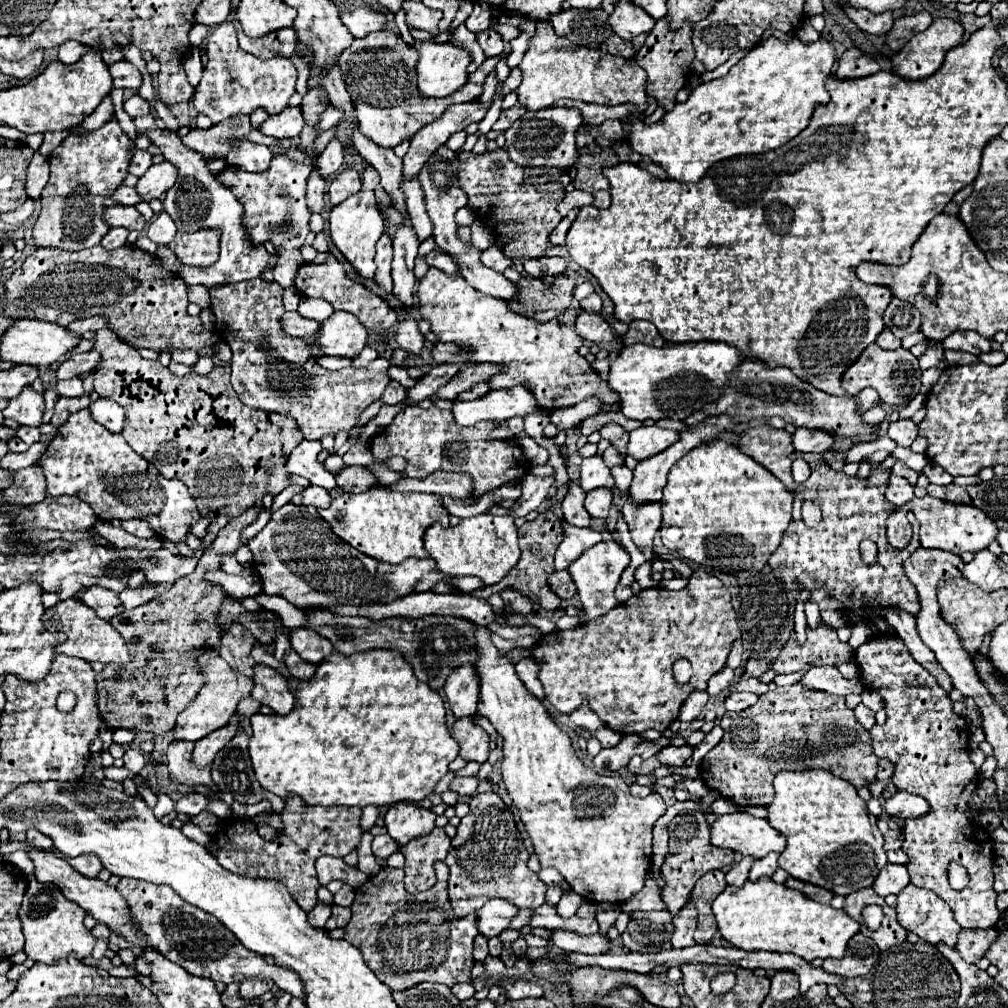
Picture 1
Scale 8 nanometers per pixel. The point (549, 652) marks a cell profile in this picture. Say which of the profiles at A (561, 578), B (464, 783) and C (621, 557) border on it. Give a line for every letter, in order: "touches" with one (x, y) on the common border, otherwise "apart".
A: apart
B: apart
C: touches (599, 616)

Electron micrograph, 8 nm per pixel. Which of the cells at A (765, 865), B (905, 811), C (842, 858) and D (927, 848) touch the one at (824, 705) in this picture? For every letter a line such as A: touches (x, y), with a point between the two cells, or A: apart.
A: apart
B: apart
C: touches (807, 770)
D: touches (871, 746)

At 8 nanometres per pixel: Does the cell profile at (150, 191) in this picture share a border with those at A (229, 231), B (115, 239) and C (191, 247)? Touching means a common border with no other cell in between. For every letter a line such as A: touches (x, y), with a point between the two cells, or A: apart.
A: touches (176, 175)
B: apart
C: apart

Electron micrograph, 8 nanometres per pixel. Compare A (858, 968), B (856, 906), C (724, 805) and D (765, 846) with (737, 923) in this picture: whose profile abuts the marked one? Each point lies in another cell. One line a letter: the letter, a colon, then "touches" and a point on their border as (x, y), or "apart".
A: touches (845, 950)
B: touches (851, 917)
C: apart
D: apart

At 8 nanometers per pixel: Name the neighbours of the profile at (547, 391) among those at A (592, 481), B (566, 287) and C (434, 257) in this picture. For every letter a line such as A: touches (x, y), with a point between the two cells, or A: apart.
A: apart
B: touches (529, 316)
C: touches (442, 270)

